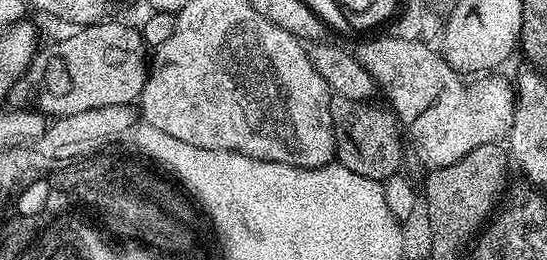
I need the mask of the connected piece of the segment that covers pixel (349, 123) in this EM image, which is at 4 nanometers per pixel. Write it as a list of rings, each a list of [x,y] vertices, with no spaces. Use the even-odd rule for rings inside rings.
[[[333,95],[330,102],[330,122],[334,126],[335,159],[346,166],[346,170],[362,174],[362,178],[383,182],[401,171],[400,163],[404,160],[404,146],[400,142],[402,125],[395,112],[372,103],[376,102]]]

